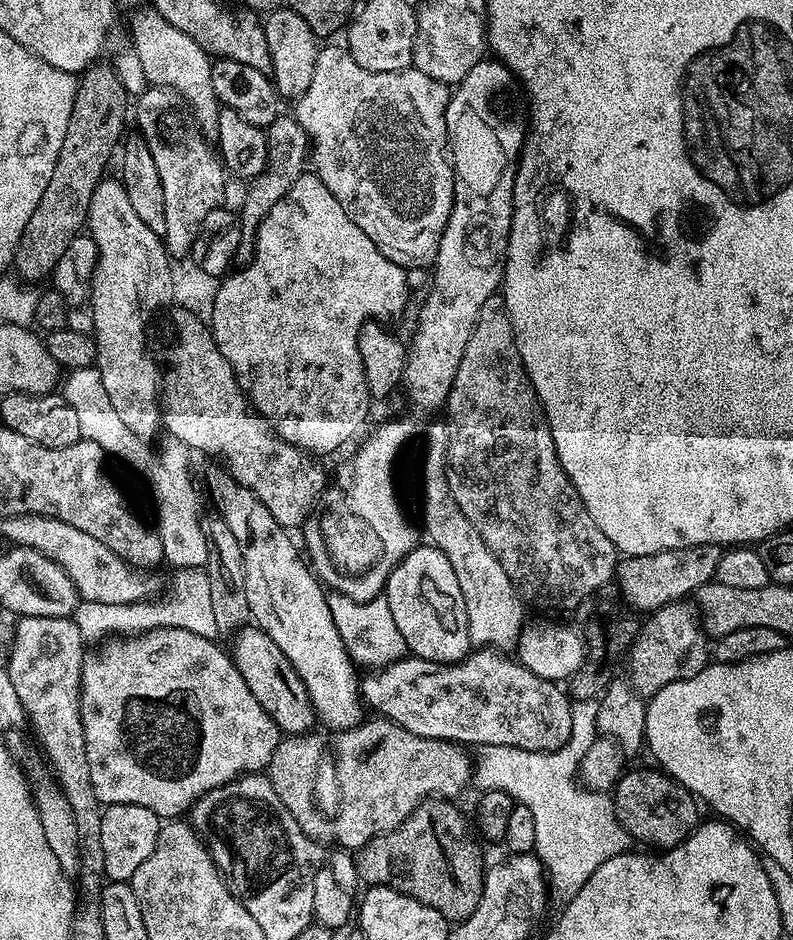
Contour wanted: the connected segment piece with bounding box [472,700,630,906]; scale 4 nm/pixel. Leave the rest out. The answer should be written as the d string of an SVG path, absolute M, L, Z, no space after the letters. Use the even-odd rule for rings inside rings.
M577 700L572 705L570 738L558 750L535 752L482 744L474 752L472 784L485 792L504 791L534 814L534 854L548 877L551 903L557 906L569 904L602 862L630 848L630 837L616 817L611 795L585 788L578 779L582 758L598 739L597 722L597 701Z

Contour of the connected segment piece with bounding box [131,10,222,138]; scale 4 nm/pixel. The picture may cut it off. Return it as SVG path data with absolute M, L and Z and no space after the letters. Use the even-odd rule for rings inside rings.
M154 10L136 12L132 16L132 48L131 51L142 62L142 70L146 74L149 85L172 88L184 97L184 103L190 109L200 131L205 137L215 137L218 130L218 114L222 107L214 94L212 85L213 61L207 52L194 42L178 26L170 26L162 14Z

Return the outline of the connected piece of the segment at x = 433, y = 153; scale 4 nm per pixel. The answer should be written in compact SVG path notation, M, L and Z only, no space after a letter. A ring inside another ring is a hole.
M340 46L340 48L321 47L317 51L314 75L310 77L310 86L306 86L304 93L295 101L295 118L300 123L300 129L304 131L304 135L310 141L311 171L324 183L326 190L330 190L330 194L334 194L334 198L338 198L338 206L342 206L342 210L346 210L350 222L354 222L354 226L358 226L358 230L362 230L362 234L366 234L366 238L370 238L370 242L374 242L374 246L378 246L378 250L383 256L390 258L390 262L394 262L399 268L405 270L431 269L435 265L436 255L440 249L440 239L450 218L454 200L454 182L452 181L452 162L445 120L449 95L449 85L430 78L430 74L422 74L417 68L404 68L401 72L362 70L362 66L358 66L358 62L354 62L347 47Z

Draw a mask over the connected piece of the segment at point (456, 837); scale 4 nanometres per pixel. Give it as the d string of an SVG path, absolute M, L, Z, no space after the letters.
M429 798L406 817L393 832L375 836L355 853L356 874L365 885L385 884L442 914L449 922L464 920L475 912L484 889L486 863L468 833L470 824L448 798Z

